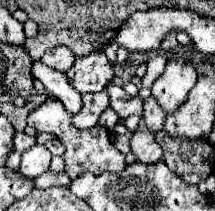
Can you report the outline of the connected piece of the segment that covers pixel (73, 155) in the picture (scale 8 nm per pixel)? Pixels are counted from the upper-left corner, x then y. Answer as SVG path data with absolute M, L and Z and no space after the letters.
M47 98L41 106L37 106L35 110L29 112L27 116L27 124L33 126L37 132L51 132L55 134L63 146L65 146L65 172L69 174L69 178L77 178L83 172L93 172L93 174L103 174L103 172L123 172L127 168L125 156L115 148L111 132L103 126L93 126L87 130L79 130L73 126L71 122L71 114L65 110L65 106L57 100L57 98Z

